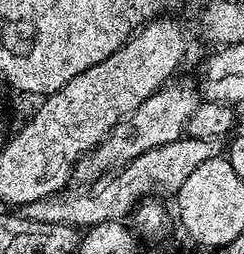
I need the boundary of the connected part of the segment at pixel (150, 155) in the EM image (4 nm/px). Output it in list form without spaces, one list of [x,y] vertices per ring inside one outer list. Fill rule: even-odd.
[[[186,135],[176,141],[168,141],[168,145],[148,149],[148,153],[136,157],[127,167],[113,172],[109,178],[97,185],[78,189],[82,191],[74,191],[68,195],[66,195],[67,193],[59,193],[51,195],[49,199],[21,204],[20,214],[24,219],[40,221],[41,223],[67,223],[75,229],[89,229],[113,219],[122,221],[127,218],[125,215],[130,210],[131,214],[139,204],[151,197],[162,197],[158,195],[177,196],[178,190],[184,185],[184,181],[187,181],[188,177],[204,161],[219,155],[219,140],[201,139]]]

